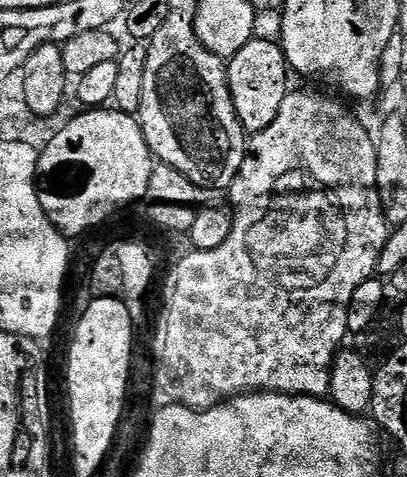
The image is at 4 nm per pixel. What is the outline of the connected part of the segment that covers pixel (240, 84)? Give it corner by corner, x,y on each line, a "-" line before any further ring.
261,38
249,40
239,52
229,57
226,77
230,83
236,114
247,133
259,132
276,122
276,114
280,114
280,102
284,102
288,91
286,72
286,55
282,53
281,43
275,41
273,44

